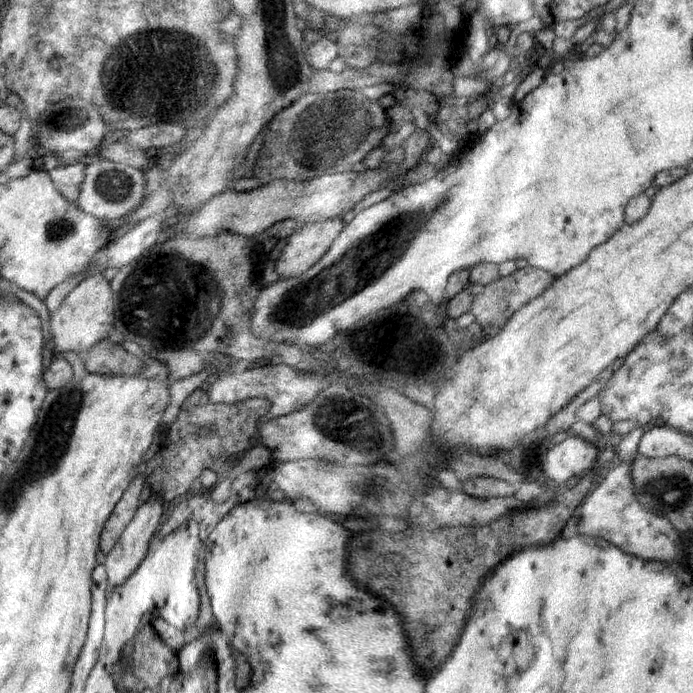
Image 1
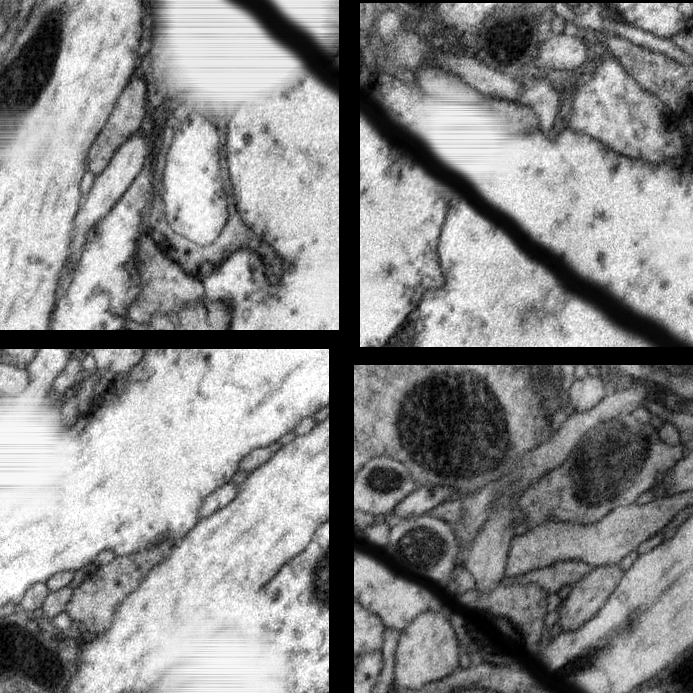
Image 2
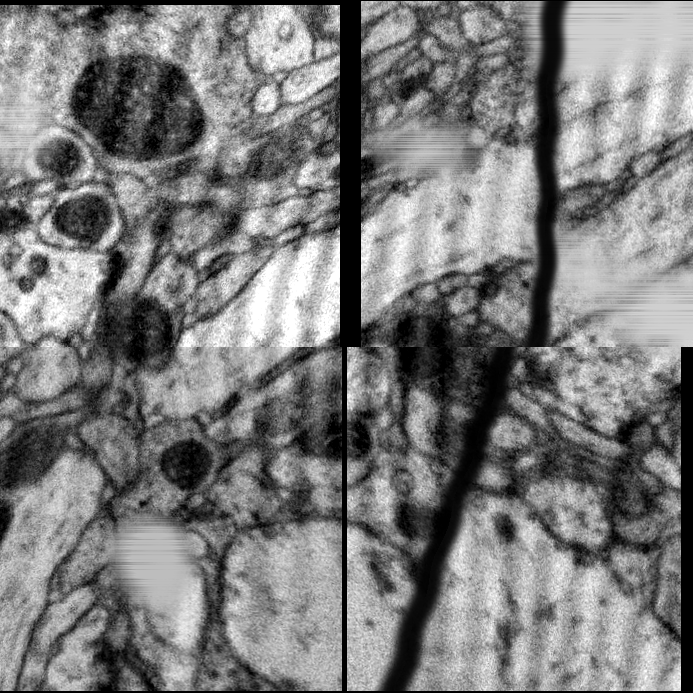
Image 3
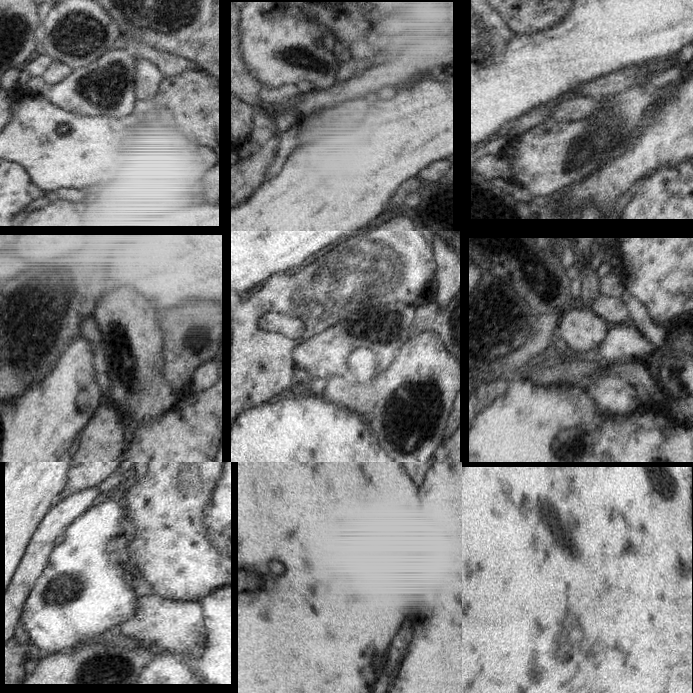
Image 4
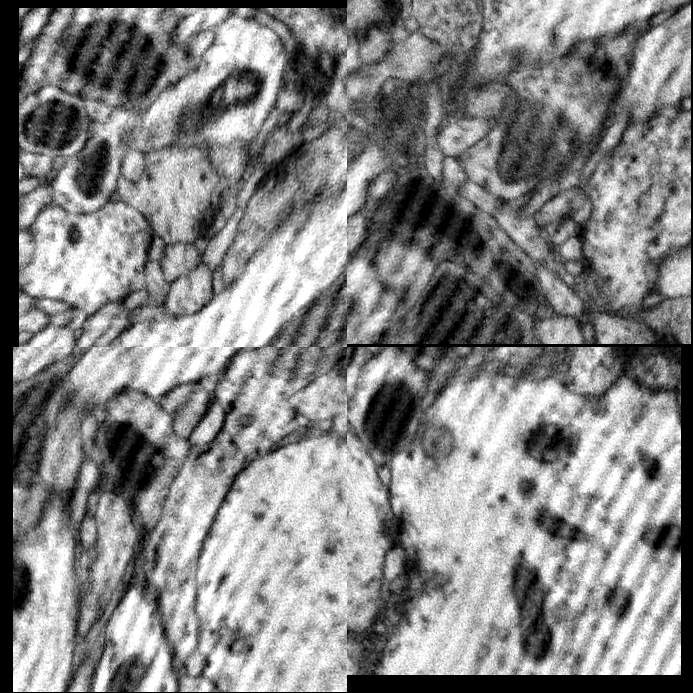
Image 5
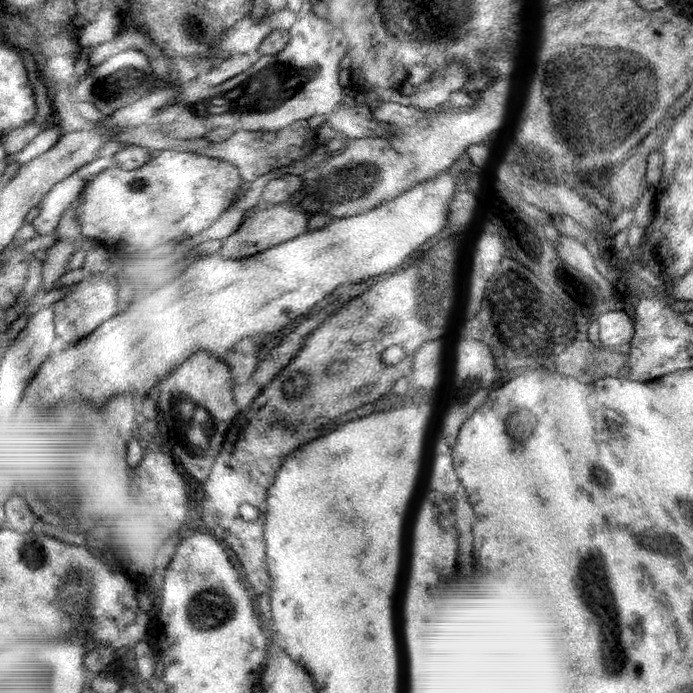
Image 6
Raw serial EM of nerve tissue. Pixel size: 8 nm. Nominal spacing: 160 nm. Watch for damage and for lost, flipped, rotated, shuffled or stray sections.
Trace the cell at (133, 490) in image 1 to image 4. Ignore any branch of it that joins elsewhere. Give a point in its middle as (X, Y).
(102, 443)

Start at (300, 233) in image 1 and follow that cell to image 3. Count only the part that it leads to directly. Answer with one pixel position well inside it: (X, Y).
(213, 295)

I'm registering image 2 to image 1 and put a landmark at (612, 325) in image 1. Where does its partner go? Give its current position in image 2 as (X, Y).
(203, 606)

